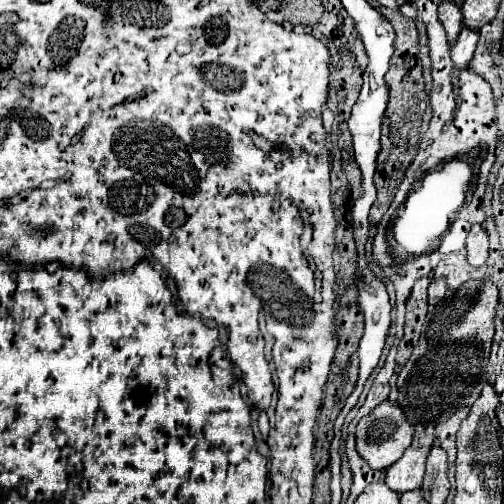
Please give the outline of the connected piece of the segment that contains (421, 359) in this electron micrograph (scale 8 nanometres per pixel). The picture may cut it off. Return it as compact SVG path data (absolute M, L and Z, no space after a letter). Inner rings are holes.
M471 279L447 293L427 315L423 335L413 355L403 365L399 385L399 405L413 425L439 425L459 411L465 401L473 403L481 393L481 377L489 361L495 335L495 311L499 287L493 281Z

